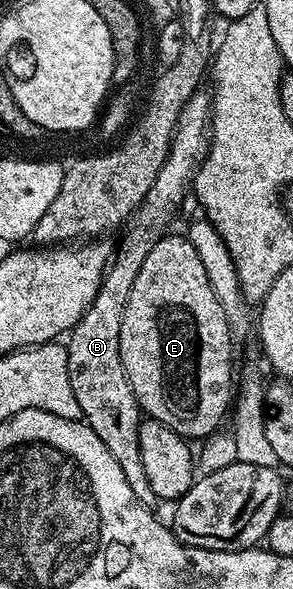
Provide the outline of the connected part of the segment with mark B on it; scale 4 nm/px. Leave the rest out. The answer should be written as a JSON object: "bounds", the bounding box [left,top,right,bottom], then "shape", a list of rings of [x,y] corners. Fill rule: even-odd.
{"bounds":[66,91,212,506],"shape":[[[196,91],[192,98],[188,98],[188,102],[184,102],[168,158],[164,166],[160,166],[160,174],[156,174],[156,182],[152,182],[152,190],[148,190],[131,224],[121,233],[122,241],[117,241],[116,251],[104,274],[100,290],[96,298],[92,298],[92,306],[88,306],[80,322],[76,322],[76,326],[70,329],[66,344],[68,378],[72,378],[72,394],[76,394],[76,402],[80,402],[82,420],[94,431],[96,438],[108,446],[120,470],[124,470],[124,478],[128,478],[132,494],[136,494],[136,498],[140,498],[140,502],[147,506],[153,505],[156,498],[152,494],[152,486],[148,486],[144,462],[140,459],[140,426],[144,413],[138,407],[138,399],[128,382],[120,358],[120,322],[124,322],[124,306],[128,306],[128,294],[132,294],[136,274],[140,274],[140,266],[144,266],[148,250],[156,246],[161,236],[167,235],[169,228],[166,227],[173,222],[182,199],[191,191],[198,165],[206,161],[206,152],[210,149],[211,111],[212,96],[209,91]]]}

